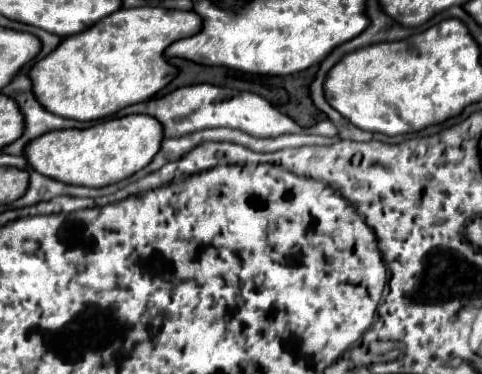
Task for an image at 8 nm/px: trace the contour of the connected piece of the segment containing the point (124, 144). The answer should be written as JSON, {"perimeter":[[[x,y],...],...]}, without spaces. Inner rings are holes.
{"perimeter":[[[129,114],[85,130],[67,128],[47,132],[25,146],[25,158],[43,176],[53,176],[65,184],[101,188],[145,168],[159,152],[161,140],[161,124],[157,124],[157,120],[143,114]]]}

